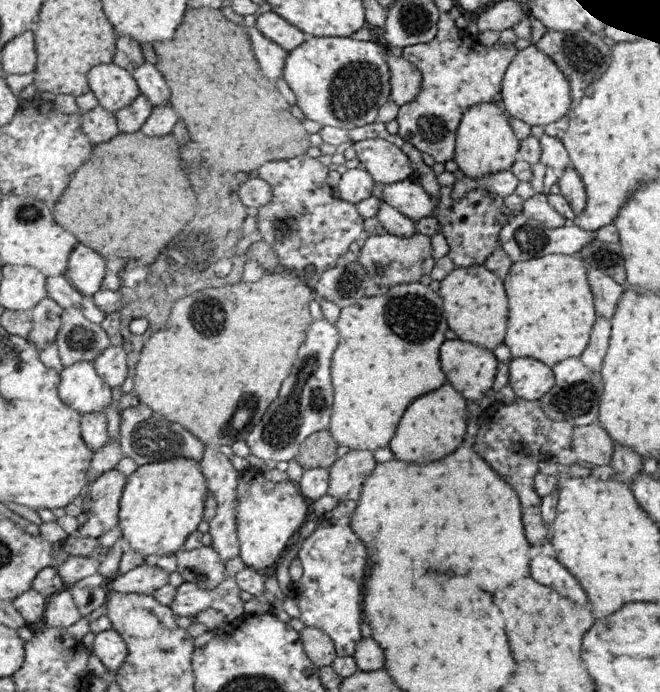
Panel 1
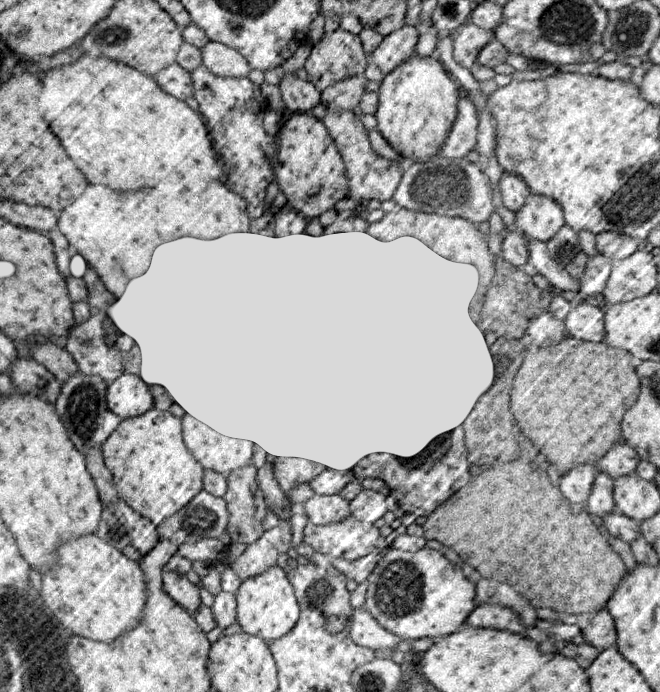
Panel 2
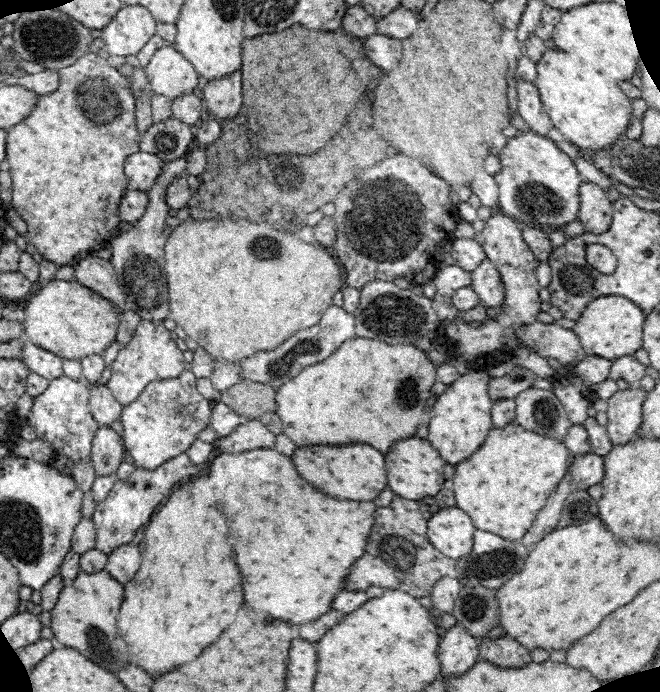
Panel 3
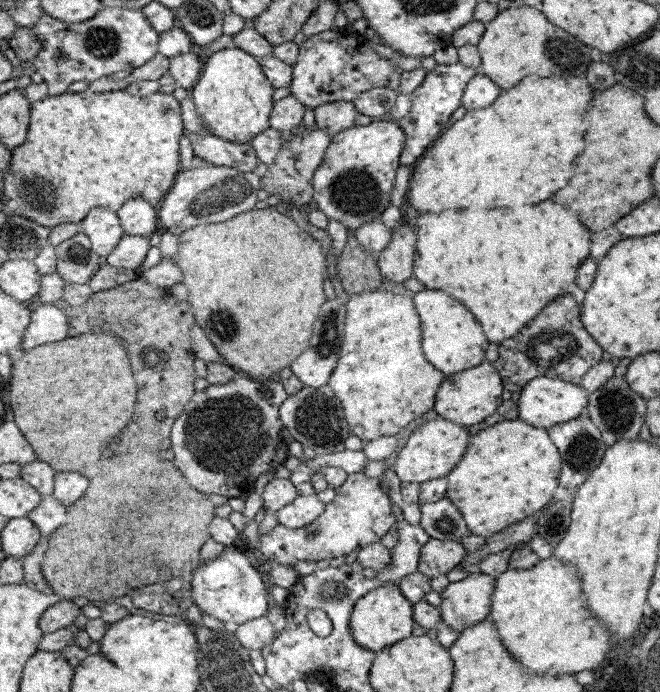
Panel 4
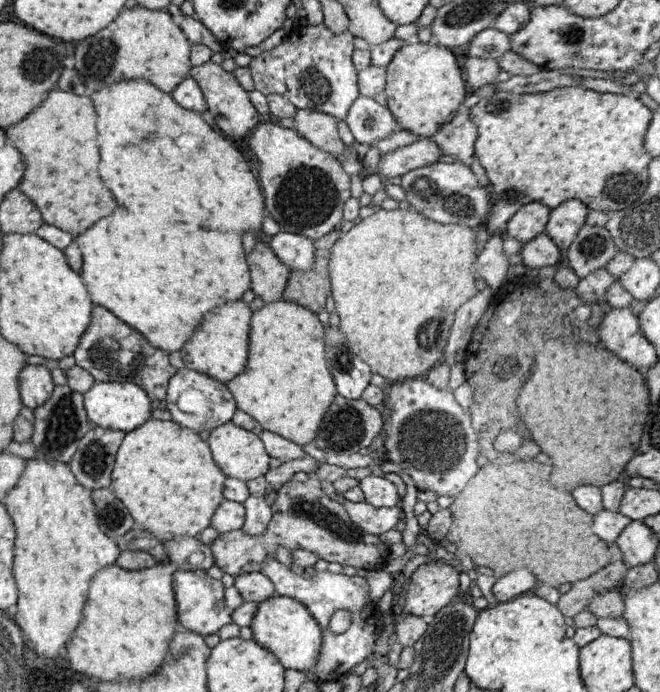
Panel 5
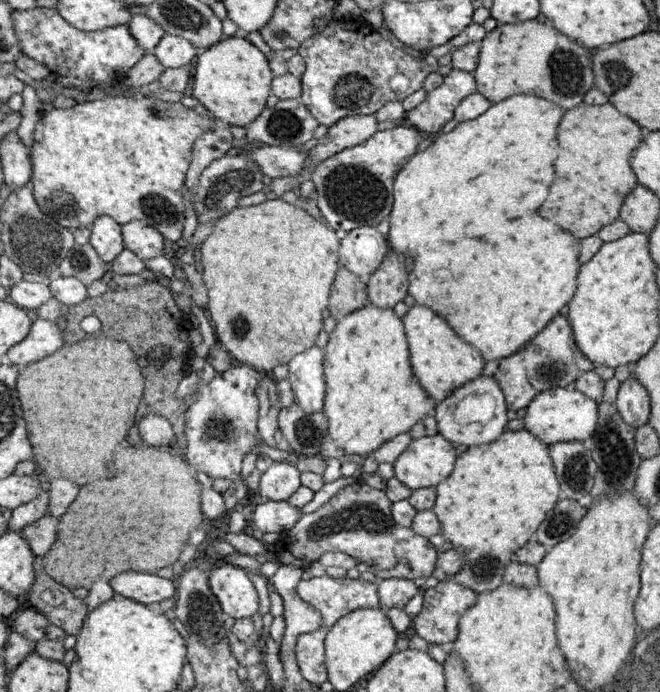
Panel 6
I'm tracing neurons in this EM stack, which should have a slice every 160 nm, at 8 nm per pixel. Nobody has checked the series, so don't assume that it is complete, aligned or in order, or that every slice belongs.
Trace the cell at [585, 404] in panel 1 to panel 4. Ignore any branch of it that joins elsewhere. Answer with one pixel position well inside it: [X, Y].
[580, 448]

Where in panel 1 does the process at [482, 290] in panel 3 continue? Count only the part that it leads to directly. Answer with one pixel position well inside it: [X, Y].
[407, 196]

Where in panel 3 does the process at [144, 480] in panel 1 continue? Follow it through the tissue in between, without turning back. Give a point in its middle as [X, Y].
[70, 319]

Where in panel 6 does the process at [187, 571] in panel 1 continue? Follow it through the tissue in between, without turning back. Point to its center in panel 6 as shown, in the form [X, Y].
[354, 129]

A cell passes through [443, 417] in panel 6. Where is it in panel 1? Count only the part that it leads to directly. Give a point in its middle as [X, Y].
[469, 367]

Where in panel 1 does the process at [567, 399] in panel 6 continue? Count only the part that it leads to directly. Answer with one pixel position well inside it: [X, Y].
[529, 378]

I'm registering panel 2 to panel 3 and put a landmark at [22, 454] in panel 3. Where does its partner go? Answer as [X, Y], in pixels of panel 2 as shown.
[310, 11]

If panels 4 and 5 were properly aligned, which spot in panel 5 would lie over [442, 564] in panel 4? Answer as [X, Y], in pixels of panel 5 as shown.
[219, 562]

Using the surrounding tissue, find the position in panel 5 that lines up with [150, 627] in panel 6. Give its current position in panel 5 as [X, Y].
[501, 619]

